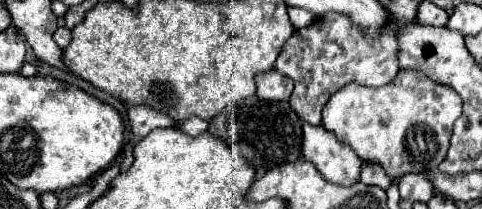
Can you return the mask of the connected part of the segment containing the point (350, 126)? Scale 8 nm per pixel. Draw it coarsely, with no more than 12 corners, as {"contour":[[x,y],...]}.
{"contour":[[423,72],[347,84],[323,128],[393,180],[437,170],[463,102]]}

